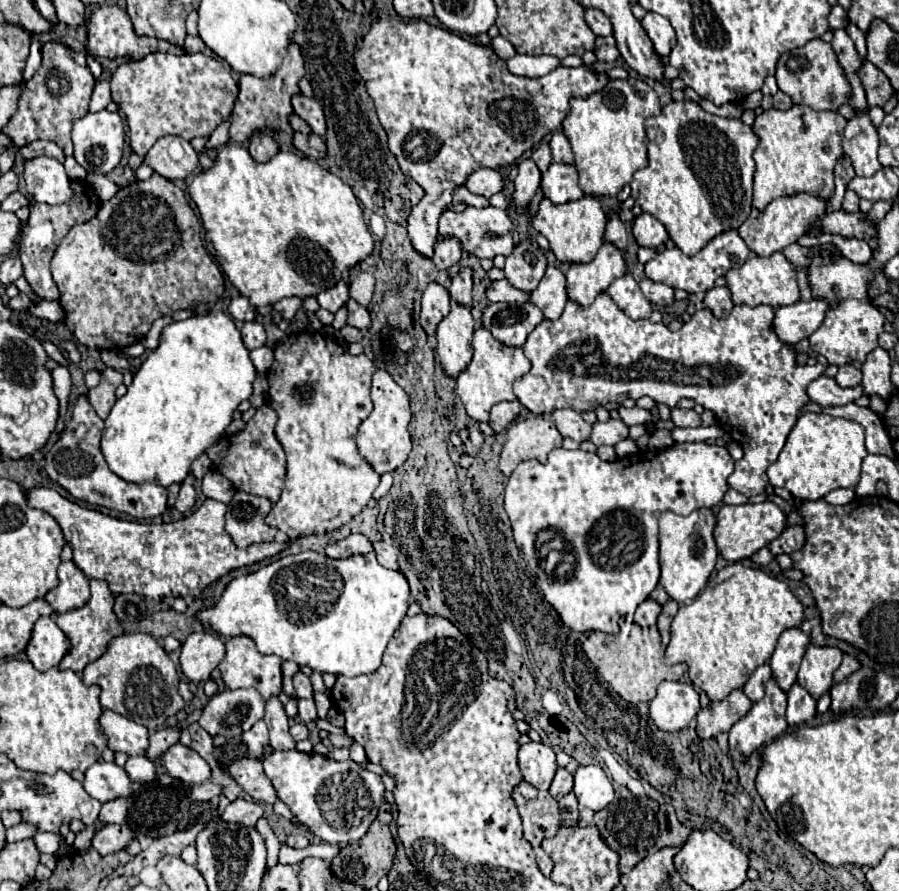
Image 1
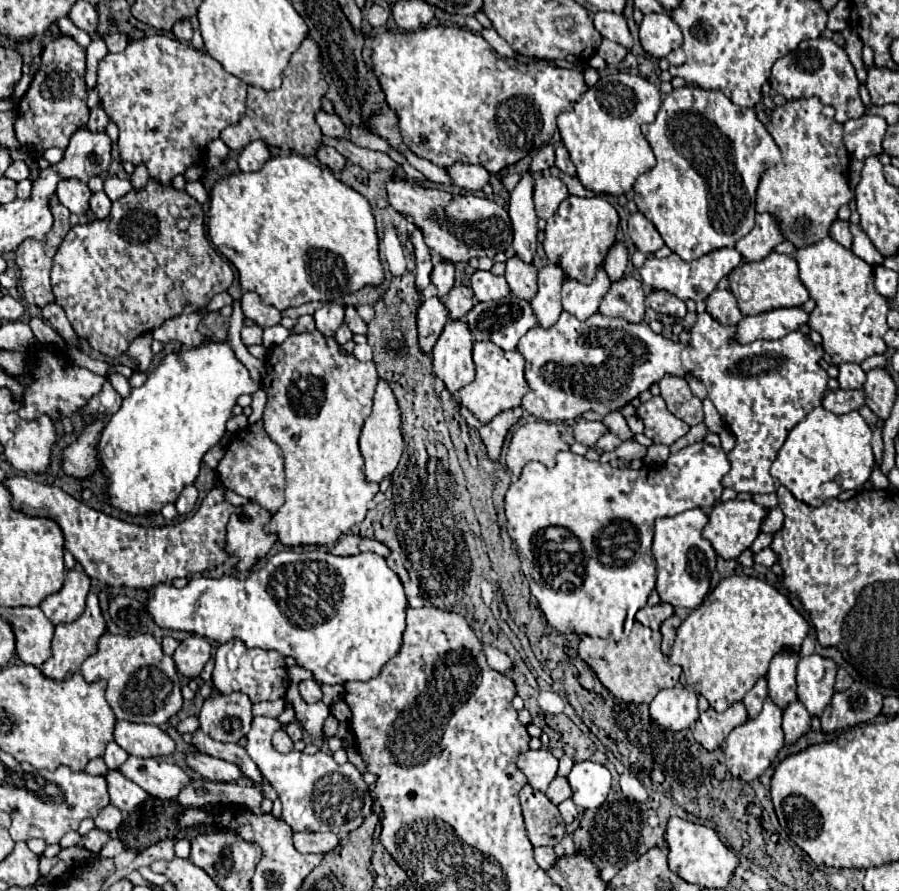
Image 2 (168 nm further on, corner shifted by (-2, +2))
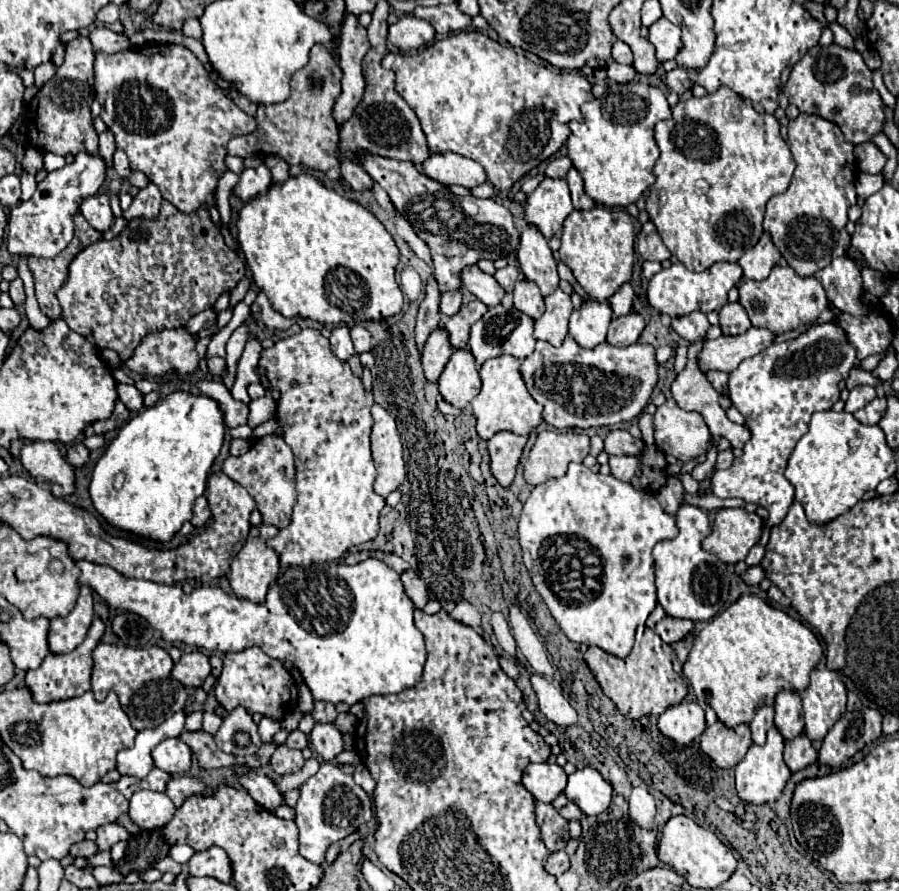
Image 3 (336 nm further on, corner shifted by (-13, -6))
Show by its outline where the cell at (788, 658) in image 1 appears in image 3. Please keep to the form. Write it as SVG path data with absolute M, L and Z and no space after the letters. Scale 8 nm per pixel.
M782 690L776 696L774 702L774 726L780 730L780 734L790 740L802 734L804 722L802 722L802 698L796 690Z

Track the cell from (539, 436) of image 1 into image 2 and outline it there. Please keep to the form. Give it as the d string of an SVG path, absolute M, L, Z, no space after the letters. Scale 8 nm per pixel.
M529 422L513 432L507 452L507 468L511 474L519 476L523 466L531 460L553 466L555 454L559 450L569 450L573 442L573 430L565 422Z

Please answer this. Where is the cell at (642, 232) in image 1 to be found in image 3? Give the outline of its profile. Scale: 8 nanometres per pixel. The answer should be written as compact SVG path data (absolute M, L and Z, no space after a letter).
M646 222L638 234L638 252L644 260L654 260L654 262L664 262L670 258L670 250L664 246L652 222Z

